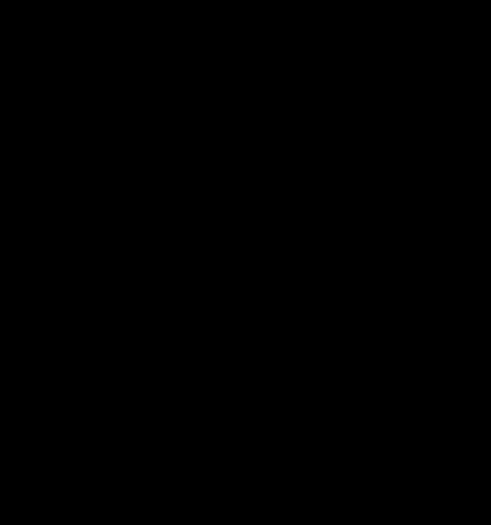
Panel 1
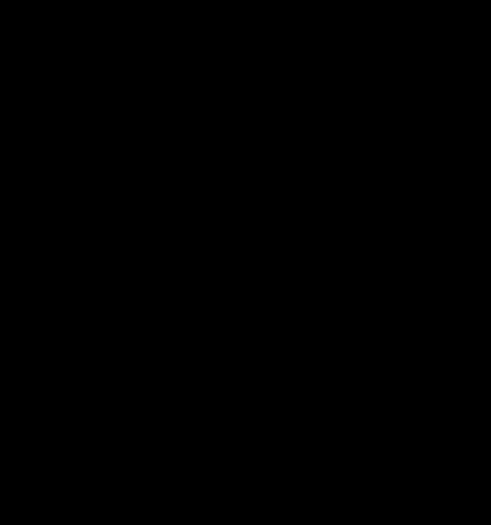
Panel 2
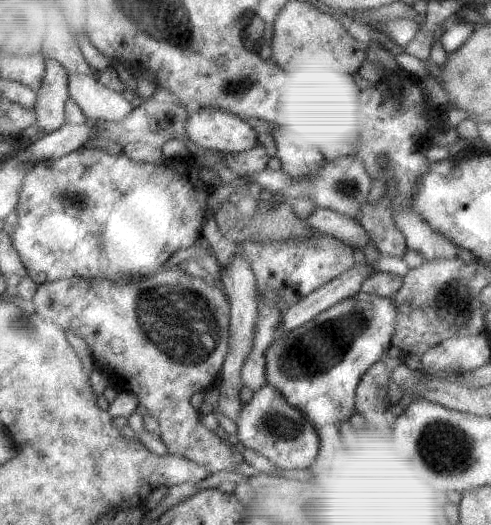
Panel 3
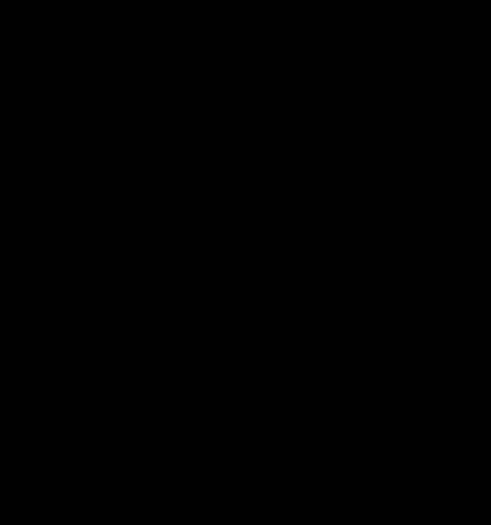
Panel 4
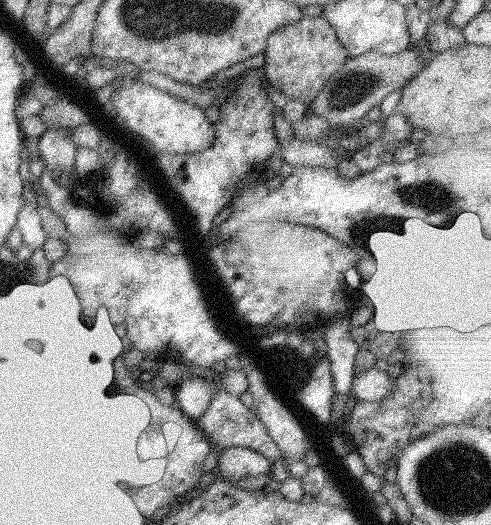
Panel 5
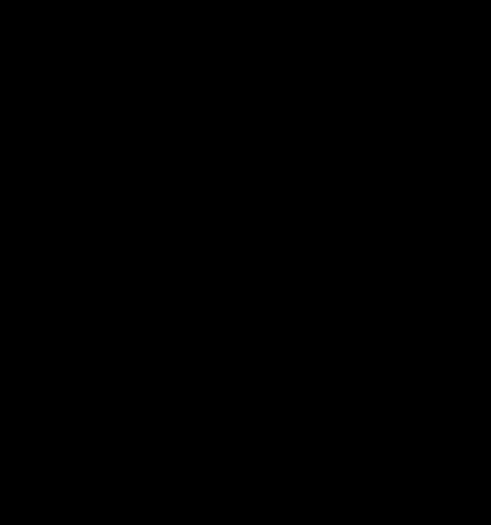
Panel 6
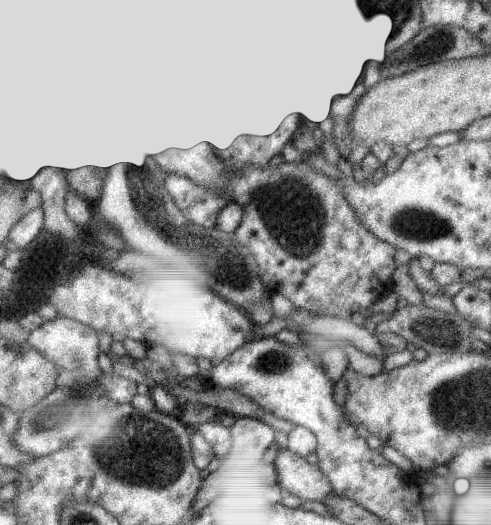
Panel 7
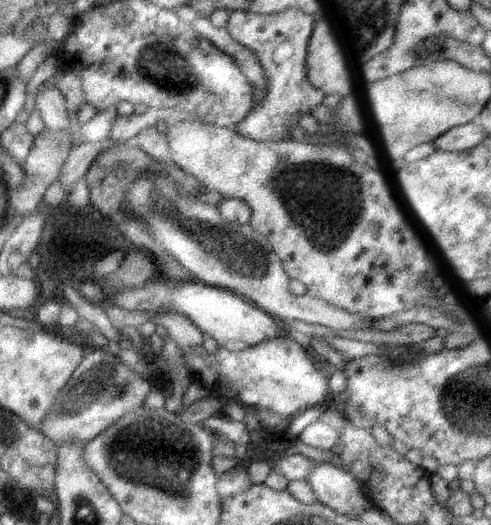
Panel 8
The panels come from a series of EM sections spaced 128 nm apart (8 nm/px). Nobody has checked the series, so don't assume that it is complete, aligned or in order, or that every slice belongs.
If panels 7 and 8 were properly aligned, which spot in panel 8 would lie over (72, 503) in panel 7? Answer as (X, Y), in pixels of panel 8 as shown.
(77, 500)

